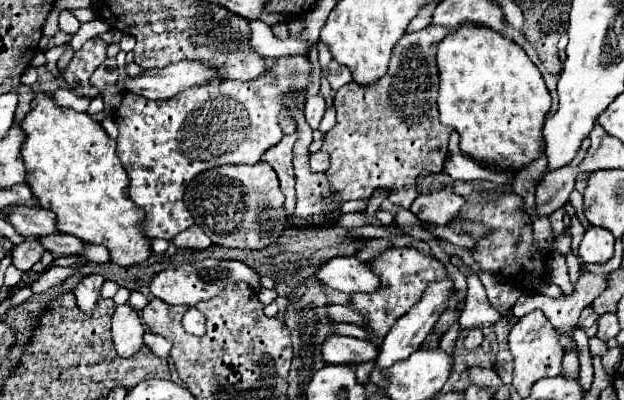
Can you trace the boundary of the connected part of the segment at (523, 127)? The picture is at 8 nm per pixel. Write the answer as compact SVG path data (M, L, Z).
M461 25L437 45L437 67L437 101L441 123L453 127L459 133L459 147L467 157L479 161L481 165L493 165L499 169L523 169L541 155L545 145L541 129L545 115L551 109L551 95L539 69L515 41L487 27Z

